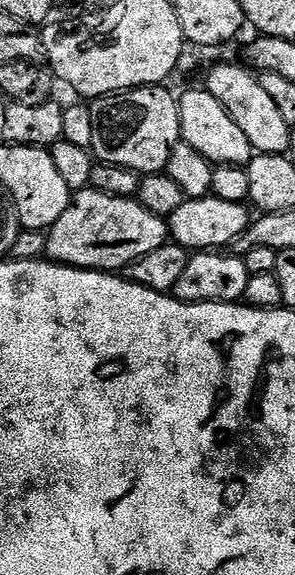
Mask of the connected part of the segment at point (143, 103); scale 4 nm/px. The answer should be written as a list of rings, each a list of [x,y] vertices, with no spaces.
[[[167,86],[133,88],[130,91],[114,92],[96,99],[90,105],[90,110],[93,118],[93,142],[90,151],[96,161],[128,168],[138,172],[140,177],[167,171],[169,154],[173,154],[173,146],[181,143],[183,134],[176,93],[171,93]]]

